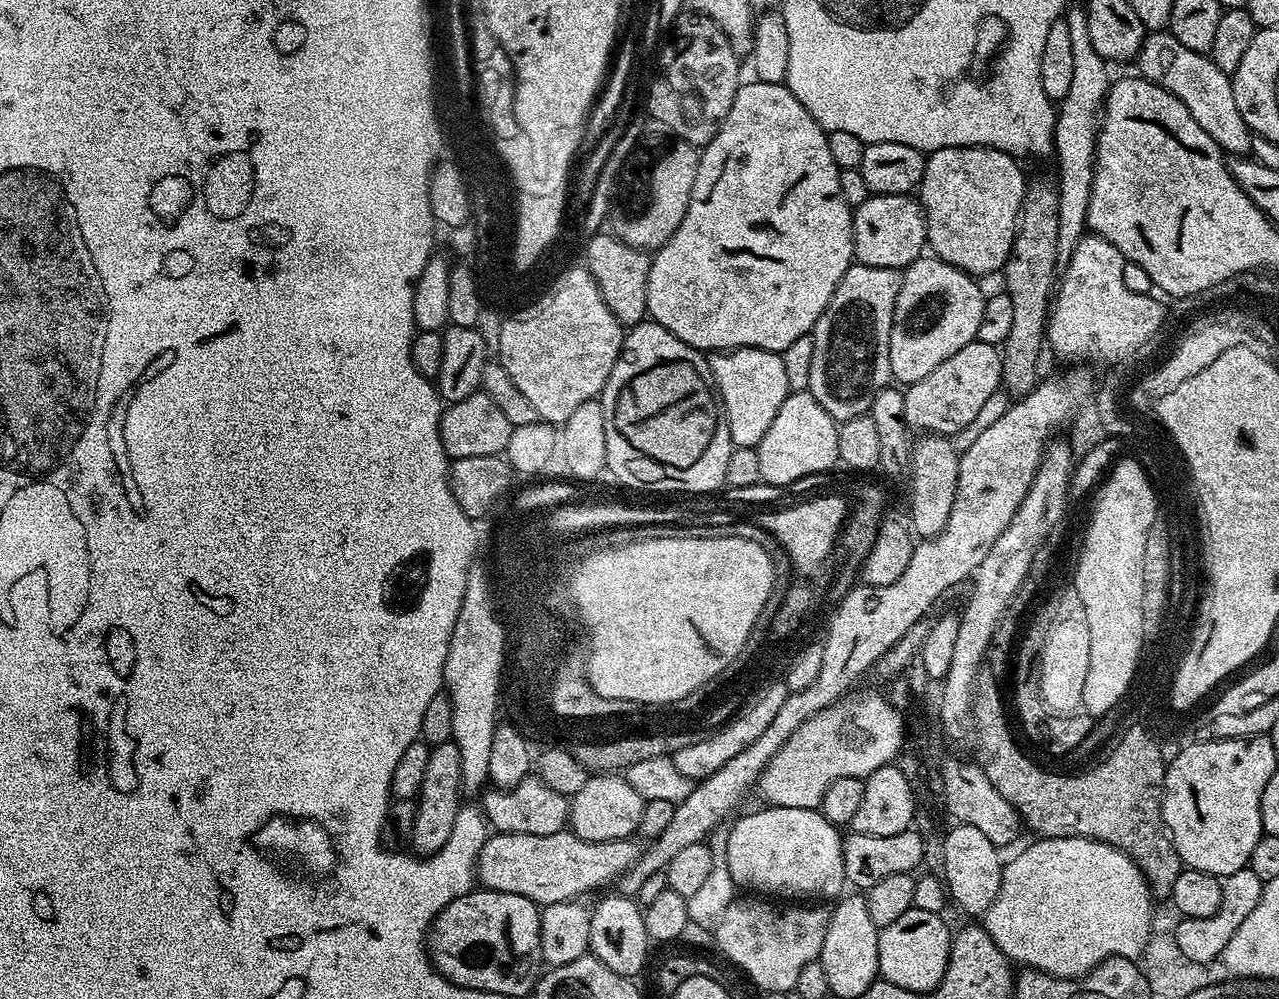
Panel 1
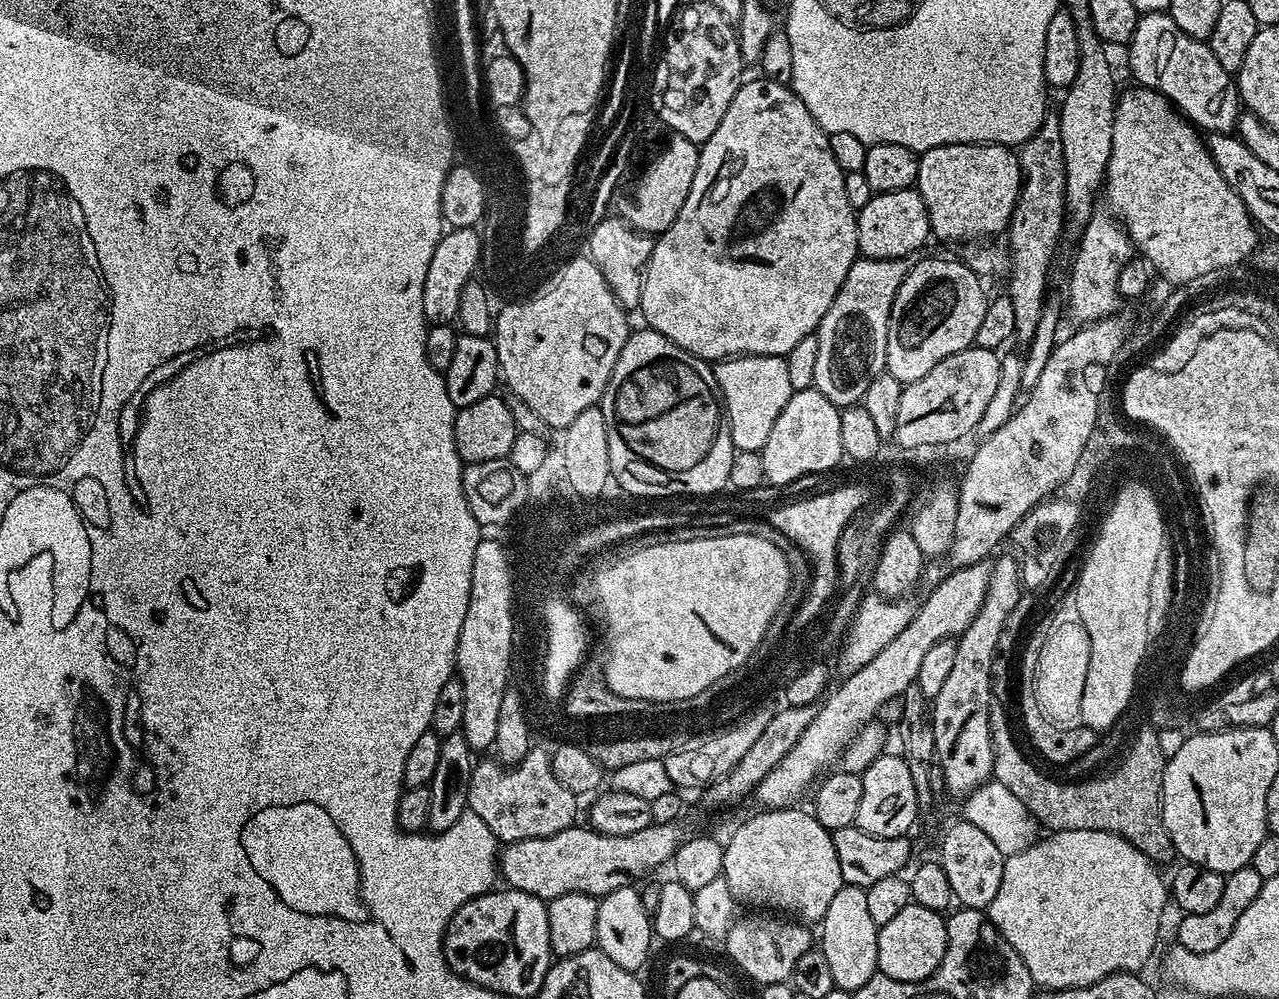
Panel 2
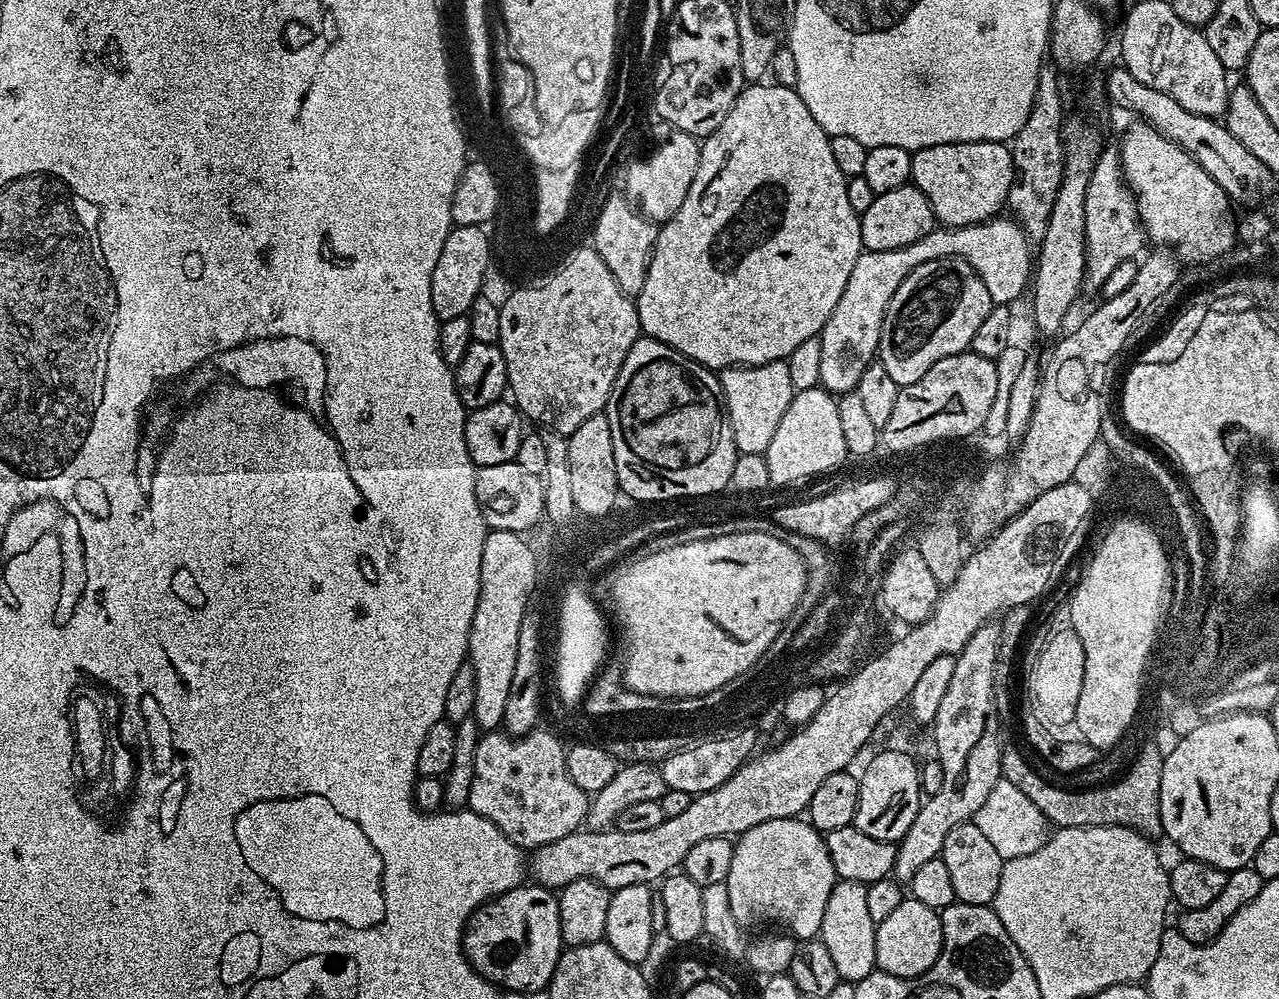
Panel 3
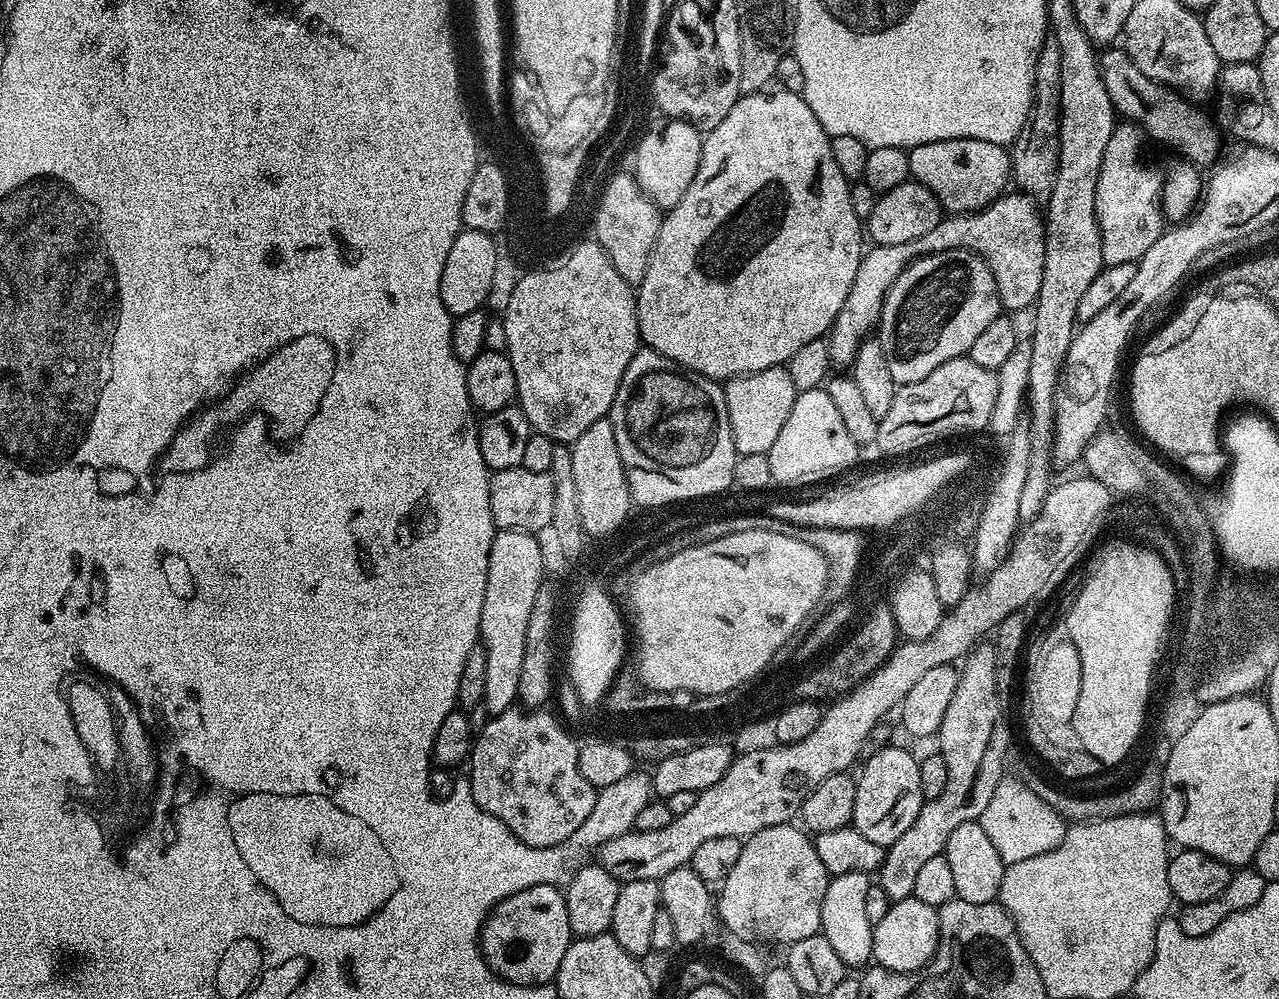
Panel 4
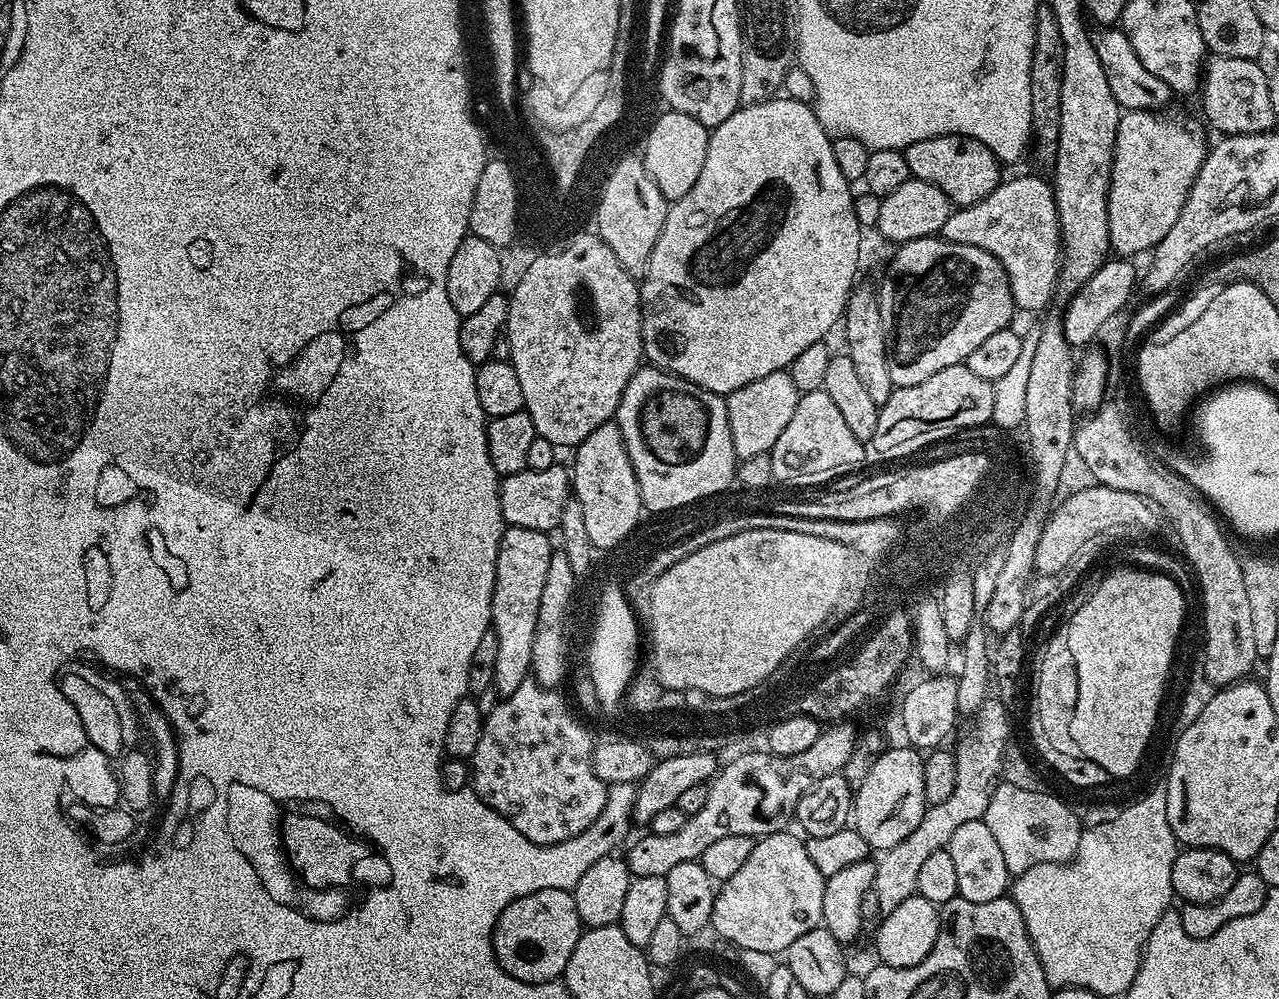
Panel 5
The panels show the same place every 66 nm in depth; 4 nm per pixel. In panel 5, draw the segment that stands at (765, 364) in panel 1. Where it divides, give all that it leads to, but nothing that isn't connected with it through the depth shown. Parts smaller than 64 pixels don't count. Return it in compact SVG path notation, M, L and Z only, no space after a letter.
M786 370L766 374L766 378L754 378L754 382L746 382L746 386L728 393L726 403L730 438L740 460L763 452L771 453L774 442L778 442L778 434L782 434L790 418L794 418L794 410L798 410L801 395L798 386L794 386L794 378L790 378Z

